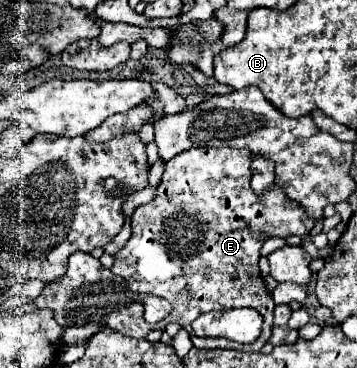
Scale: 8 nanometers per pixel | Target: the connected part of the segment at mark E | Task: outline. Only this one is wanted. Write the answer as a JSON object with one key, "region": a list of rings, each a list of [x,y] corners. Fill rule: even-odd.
{"region":[[[196,147],[188,149],[168,161],[164,165],[162,183],[156,189],[156,195],[150,203],[140,205],[132,213],[132,237],[130,241],[114,255],[112,273],[122,277],[128,283],[128,289],[136,295],[158,295],[172,303],[172,313],[154,325],[154,329],[164,331],[168,323],[180,323],[188,333],[192,343],[198,343],[198,337],[192,335],[190,323],[206,311],[214,309],[232,309],[232,307],[252,307],[264,317],[264,329],[254,343],[242,345],[226,339],[216,339],[214,347],[222,349],[238,349],[238,351],[260,351],[264,343],[268,343],[272,335],[272,319],[274,319],[274,301],[268,293],[264,279],[258,269],[260,233],[268,237],[290,237],[290,235],[308,235],[314,227],[314,219],[306,215],[298,201],[286,197],[284,189],[274,185],[264,195],[256,195],[250,187],[250,151],[234,149],[234,147]]]}

